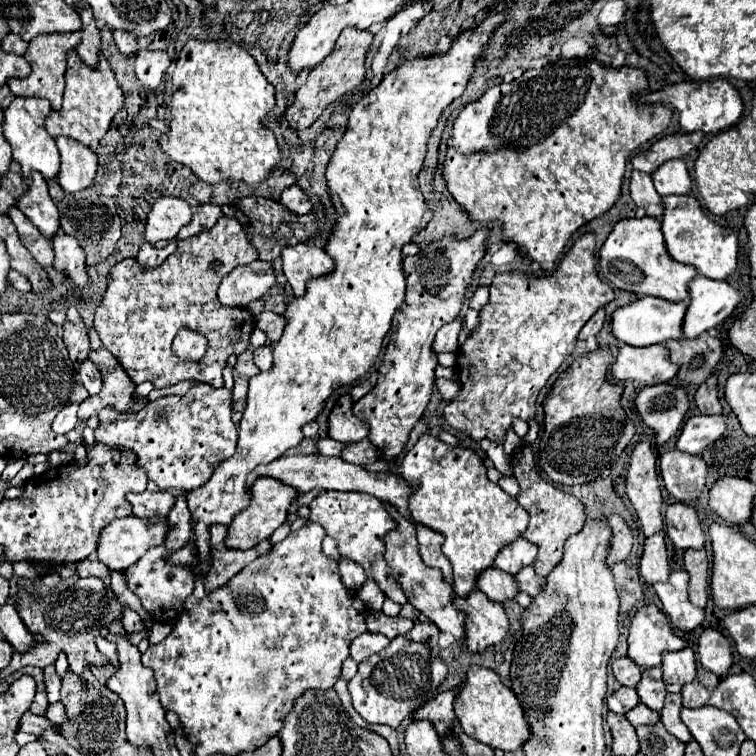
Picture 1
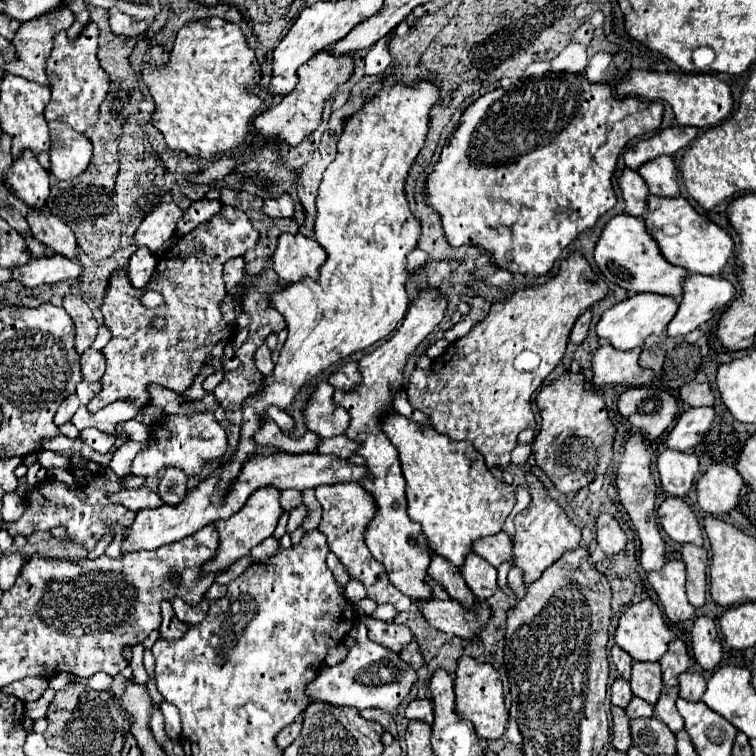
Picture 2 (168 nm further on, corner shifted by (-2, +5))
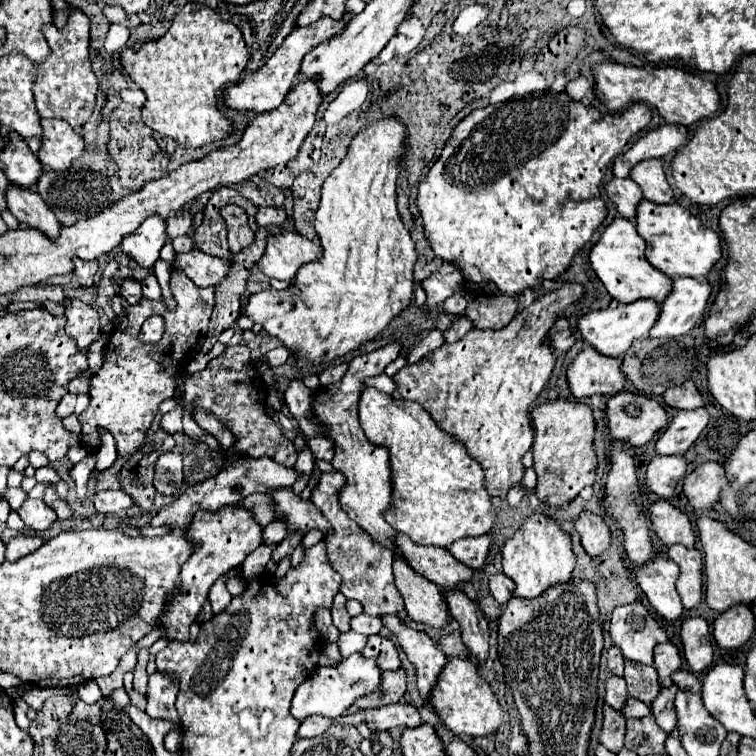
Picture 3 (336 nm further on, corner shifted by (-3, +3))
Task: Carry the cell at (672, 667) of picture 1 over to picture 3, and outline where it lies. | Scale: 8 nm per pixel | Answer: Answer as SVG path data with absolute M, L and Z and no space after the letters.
M670 641L662 643L662 645L656 645L656 649L654 649L654 667L658 671L658 681L660 681L662 687L674 685L672 673L682 667L682 657L680 657L678 647Z

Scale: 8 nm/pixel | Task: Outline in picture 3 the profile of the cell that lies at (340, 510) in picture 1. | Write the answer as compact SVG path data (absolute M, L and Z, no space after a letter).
M324 473L320 477L320 483L316 485L316 489L312 491L312 501L314 505L324 513L324 517L330 521L332 529L334 529L334 537L326 537L326 549L328 549L328 559L332 569L336 569L336 573L340 573L342 583L340 583L340 591L344 593L344 597L348 599L356 599L362 603L362 609L366 615L396 615L404 611L404 601L400 591L394 585L394 575L392 575L392 553L388 553L388 549L384 549L380 543L372 541L368 533L364 533L364 529L360 529L354 521L350 521L350 517L346 515L346 511L340 507L338 501L338 493L340 489L344 489L346 481L342 473Z

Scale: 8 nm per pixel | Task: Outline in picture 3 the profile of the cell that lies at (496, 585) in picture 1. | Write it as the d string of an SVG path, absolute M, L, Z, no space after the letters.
M398 533L398 537L396 537L396 545L400 545L404 559L418 573L432 579L440 587L464 585L464 583L472 581L472 577L476 573L468 565L456 561L456 557L452 557L452 553L448 553L448 549L416 545L416 543L408 541L408 537L404 537L402 533Z

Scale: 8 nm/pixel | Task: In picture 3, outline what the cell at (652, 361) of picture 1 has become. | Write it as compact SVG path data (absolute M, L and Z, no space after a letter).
M586 345L568 367L568 387L572 395L584 399L594 393L610 397L624 391L628 377L622 373L620 365L622 359L596 353L592 345Z

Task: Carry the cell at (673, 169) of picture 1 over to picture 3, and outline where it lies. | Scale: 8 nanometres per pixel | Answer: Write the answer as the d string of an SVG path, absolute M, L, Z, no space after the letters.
M662 159L640 161L640 165L632 169L630 179L640 185L644 199L652 203L670 203L672 201L672 187L666 179Z

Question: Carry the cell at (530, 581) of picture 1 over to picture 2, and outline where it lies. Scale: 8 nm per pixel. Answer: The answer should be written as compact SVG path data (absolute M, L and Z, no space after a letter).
M511 567L509 575L507 575L507 585L509 589L515 593L515 597L523 597L525 595L525 583L523 583L523 571L519 571L519 567Z

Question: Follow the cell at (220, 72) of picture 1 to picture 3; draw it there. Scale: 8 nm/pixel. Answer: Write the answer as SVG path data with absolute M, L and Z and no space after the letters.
M188 3L184 9L176 13L176 19L166 35L162 35L156 41L134 43L132 47L122 51L120 59L130 79L146 93L148 101L142 109L142 117L150 129L168 135L176 143L188 147L202 147L208 143L224 141L234 135L234 123L218 109L216 103L216 89L224 89L228 85L238 83L240 75L244 73L250 61L250 53L246 49L244 37L234 23L224 23L218 17L218 13L206 5Z

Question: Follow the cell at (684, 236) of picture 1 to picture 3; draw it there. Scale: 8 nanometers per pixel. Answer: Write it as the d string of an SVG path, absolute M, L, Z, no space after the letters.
M642 199L636 213L636 227L640 237L646 241L646 259L652 263L652 267L666 273L672 279L704 279L722 257L720 237L712 229L704 227L690 211L686 211L678 203L656 205Z

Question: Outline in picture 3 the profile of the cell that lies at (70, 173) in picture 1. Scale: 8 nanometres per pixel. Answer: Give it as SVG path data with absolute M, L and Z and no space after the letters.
M42 119L42 129L44 137L38 159L56 173L66 171L84 153L84 139L60 119Z

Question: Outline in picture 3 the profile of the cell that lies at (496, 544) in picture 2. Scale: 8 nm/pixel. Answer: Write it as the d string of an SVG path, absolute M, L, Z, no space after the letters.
M482 535L482 537L468 537L462 541L456 541L454 545L448 547L448 551L452 551L452 555L462 561L464 565L472 567L472 569L482 569L488 557L488 549L492 545L492 537L490 535Z

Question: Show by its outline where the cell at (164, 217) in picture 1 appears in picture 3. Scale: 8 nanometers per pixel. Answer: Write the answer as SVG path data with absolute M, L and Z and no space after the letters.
M152 215L140 225L140 229L136 229L136 233L124 237L120 247L144 269L150 269L158 261L158 253L166 239L166 219L160 215Z

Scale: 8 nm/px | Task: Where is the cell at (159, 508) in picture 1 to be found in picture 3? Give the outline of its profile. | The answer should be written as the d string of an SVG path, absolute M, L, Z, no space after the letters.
M100 491L94 495L94 505L100 515L108 513L122 513L122 509L134 507L132 497L124 491Z

